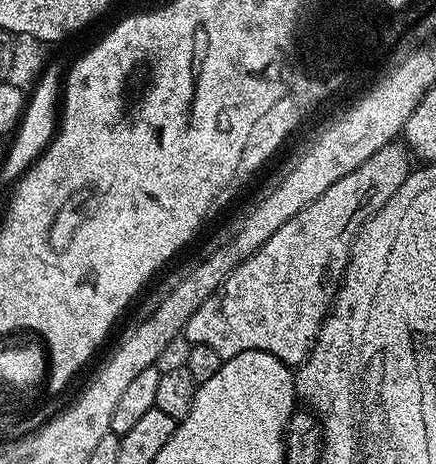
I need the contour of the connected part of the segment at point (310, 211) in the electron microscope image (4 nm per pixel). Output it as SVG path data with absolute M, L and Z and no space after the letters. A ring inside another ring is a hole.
M393 143L374 151L366 163L361 163L350 171L350 175L342 175L334 187L326 187L314 203L310 203L298 215L291 217L254 255L250 255L237 269L224 280L219 290L205 301L186 323L183 336L189 337L192 345L214 347L222 359L242 355L242 351L257 349L266 351L282 363L290 367L303 365L305 359L312 353L312 346L320 334L320 326L324 324L339 290L340 282L344 280L344 272L352 254L352 240L362 226L376 213L381 212L384 204L391 199L394 191L409 179L408 172L414 164L410 150L403 143Z

